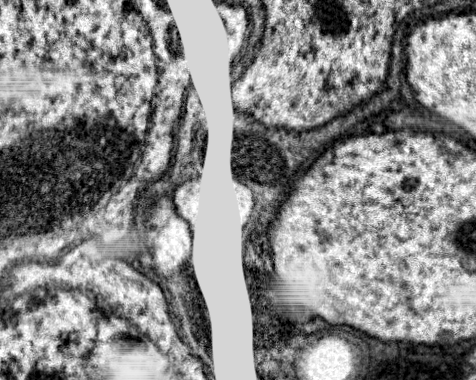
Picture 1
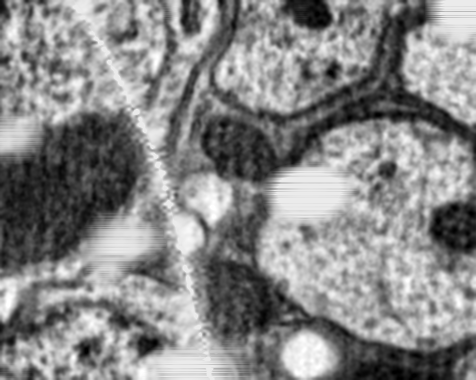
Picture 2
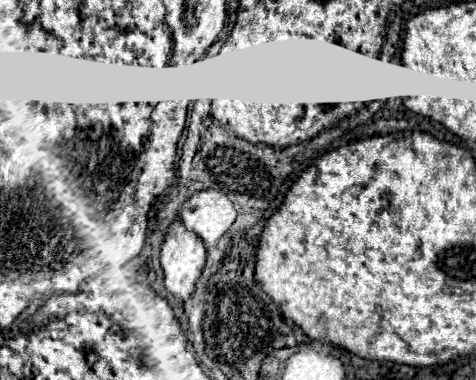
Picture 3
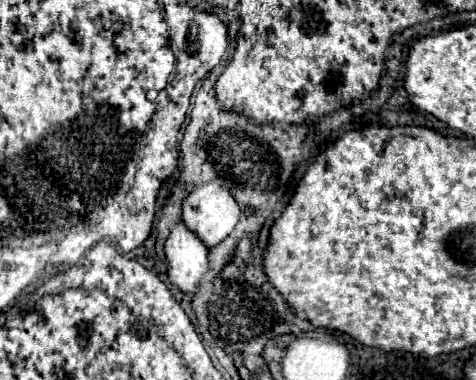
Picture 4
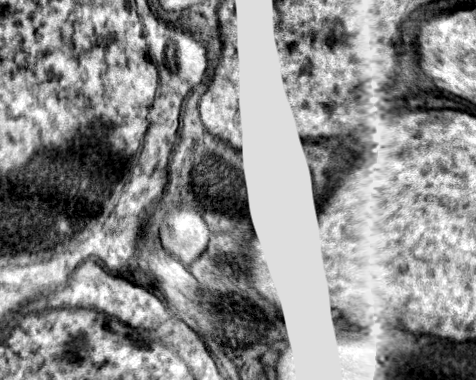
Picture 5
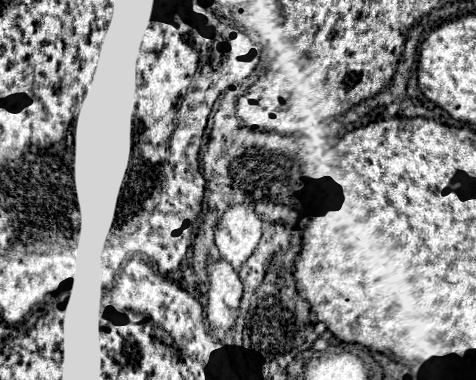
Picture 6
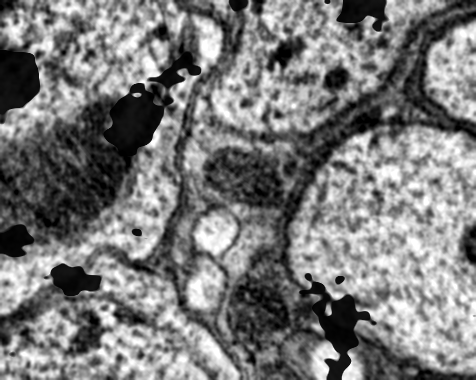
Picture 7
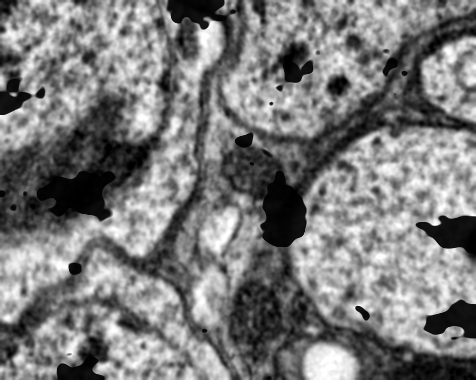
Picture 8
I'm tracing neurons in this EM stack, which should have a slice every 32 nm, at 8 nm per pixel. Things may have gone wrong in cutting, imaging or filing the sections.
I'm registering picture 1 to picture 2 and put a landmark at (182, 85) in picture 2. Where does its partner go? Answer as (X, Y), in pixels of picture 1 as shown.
(176, 105)

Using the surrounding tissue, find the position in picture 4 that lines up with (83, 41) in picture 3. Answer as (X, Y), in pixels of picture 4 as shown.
(80, 64)

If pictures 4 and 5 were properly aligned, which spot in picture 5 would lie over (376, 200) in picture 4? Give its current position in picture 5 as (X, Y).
(417, 176)

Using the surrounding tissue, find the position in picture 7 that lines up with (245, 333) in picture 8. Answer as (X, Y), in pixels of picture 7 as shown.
(247, 323)

